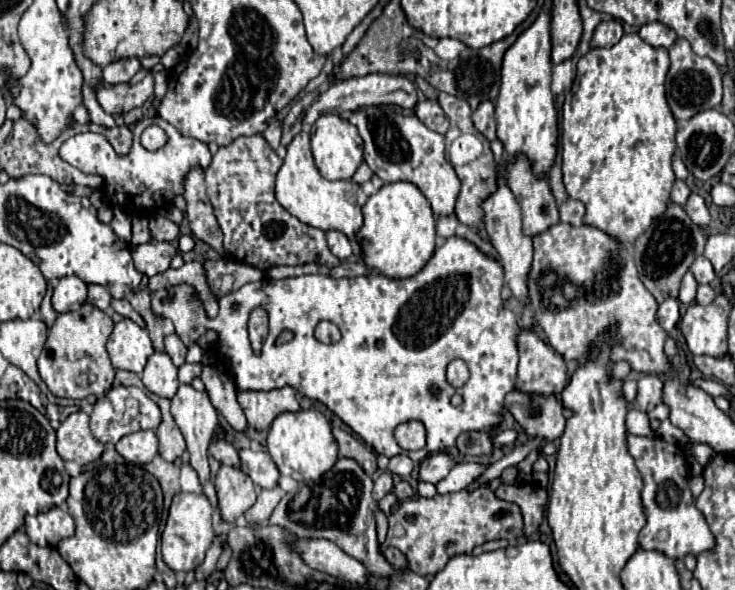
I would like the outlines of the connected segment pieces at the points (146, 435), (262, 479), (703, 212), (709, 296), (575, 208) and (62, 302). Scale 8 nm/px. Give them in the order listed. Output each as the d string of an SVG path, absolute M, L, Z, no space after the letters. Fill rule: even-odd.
M136 431L132 435L122 437L116 443L116 451L130 463L144 465L154 459L158 453L158 439L154 431Z
M240 449L238 455L240 455L240 471L246 471L248 477L254 481L254 485L262 489L272 489L278 483L280 471L266 451Z
M692 193L684 205L684 211L688 213L688 217L696 223L696 225L708 225L710 223L710 213L708 207L704 203L704 199L698 193Z
M698 285L698 293L696 293L696 303L700 305L708 305L714 299L714 289L710 285Z
M568 199L560 205L560 221L570 225L582 225L584 223L584 203L576 199Z
M76 275L64 277L64 279L60 279L60 283L54 289L52 307L58 313L76 311L76 307L84 305L86 295L88 295L88 287L80 277L76 277Z

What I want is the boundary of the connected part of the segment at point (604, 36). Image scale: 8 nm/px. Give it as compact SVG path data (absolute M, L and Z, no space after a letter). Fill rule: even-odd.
M618 19L602 21L592 37L592 47L614 47L622 39L622 23Z

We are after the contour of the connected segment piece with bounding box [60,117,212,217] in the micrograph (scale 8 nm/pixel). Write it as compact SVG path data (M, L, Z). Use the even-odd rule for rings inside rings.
M160 117L138 121L132 133L134 133L134 141L126 155L118 155L104 135L86 131L66 139L60 147L60 157L84 173L100 175L104 179L102 191L110 205L122 207L136 215L150 217L160 209L166 209L168 205L172 205L172 199L176 195L184 193L184 179L188 171L192 171L192 167L208 169L208 163L212 161L212 153L206 143L180 135L170 123L166 123ZM148 125L162 125L168 135L168 143L158 151L148 151L140 143L140 135Z

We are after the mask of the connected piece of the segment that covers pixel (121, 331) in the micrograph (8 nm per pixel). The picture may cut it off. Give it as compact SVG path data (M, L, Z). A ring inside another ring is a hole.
M122 319L114 325L106 349L116 369L132 371L132 373L142 373L148 357L154 353L146 329L138 327L130 319Z

